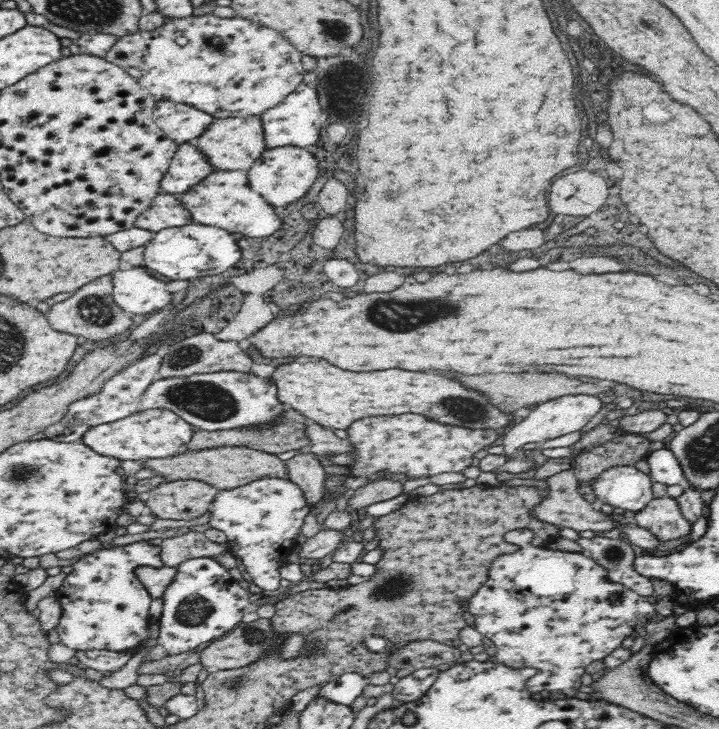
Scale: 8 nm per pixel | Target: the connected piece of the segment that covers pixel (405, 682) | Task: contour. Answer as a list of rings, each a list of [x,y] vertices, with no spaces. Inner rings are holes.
[[[436,667],[422,668],[412,672],[408,676],[401,678],[397,684],[394,685],[392,696],[398,702],[408,703],[422,698],[438,678],[439,672]]]

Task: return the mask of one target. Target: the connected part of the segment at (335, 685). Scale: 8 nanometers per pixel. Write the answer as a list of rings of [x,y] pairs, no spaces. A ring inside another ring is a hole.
[[[356,672],[344,673],[336,680],[332,680],[330,684],[321,686],[315,698],[351,706],[356,701],[356,698],[361,696],[362,688],[366,684],[368,684],[368,679]]]

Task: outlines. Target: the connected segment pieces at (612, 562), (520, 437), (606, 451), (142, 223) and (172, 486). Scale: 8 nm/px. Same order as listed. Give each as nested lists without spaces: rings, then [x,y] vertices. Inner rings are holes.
[[[600,536],[592,539],[580,537],[577,541],[585,554],[608,570],[610,581],[622,583],[647,598],[656,596],[651,580],[634,570],[636,556],[630,543]]]
[[[590,394],[564,395],[537,405],[536,410],[530,411],[522,422],[518,422],[513,428],[504,430],[504,438],[502,438],[503,455],[507,460],[510,460],[512,454],[516,452],[516,448],[527,442],[543,444],[547,440],[554,440],[554,438],[580,431],[599,412],[602,405],[603,402],[596,395]]]
[[[620,433],[600,446],[572,458],[572,469],[579,482],[590,482],[607,468],[635,466],[647,460],[652,441],[640,433]]]
[[[160,192],[149,207],[138,215],[135,226],[155,233],[164,228],[182,227],[192,222],[192,215],[181,203],[179,196]]]
[[[175,480],[149,490],[144,503],[156,518],[194,520],[209,512],[219,490],[201,480]]]

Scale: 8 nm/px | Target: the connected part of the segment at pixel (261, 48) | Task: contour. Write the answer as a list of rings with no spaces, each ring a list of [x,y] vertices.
[[[212,14],[203,16],[188,16],[188,18],[174,19],[170,17],[170,20],[165,20],[164,26],[154,30],[154,32],[136,32],[136,34],[130,34],[122,36],[118,39],[118,42],[112,46],[112,48],[106,54],[105,59],[112,61],[116,65],[120,65],[123,70],[126,70],[128,74],[132,75],[144,87],[157,101],[170,101],[173,103],[187,104],[213,116],[214,119],[222,118],[236,118],[244,116],[260,116],[264,111],[269,108],[274,108],[277,104],[280,104],[288,94],[292,94],[300,84],[303,83],[304,75],[306,74],[302,66],[303,54],[288,40],[284,38],[276,29],[265,27],[264,25],[256,24],[251,20],[234,17],[234,18],[219,18]]]

